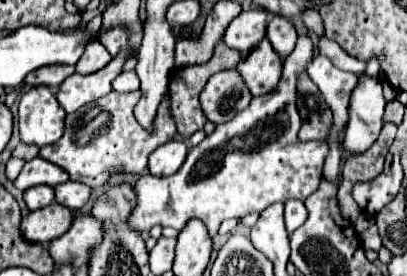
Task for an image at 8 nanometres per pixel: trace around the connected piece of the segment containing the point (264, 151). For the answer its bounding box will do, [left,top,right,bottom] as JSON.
[134,36,328,236]

